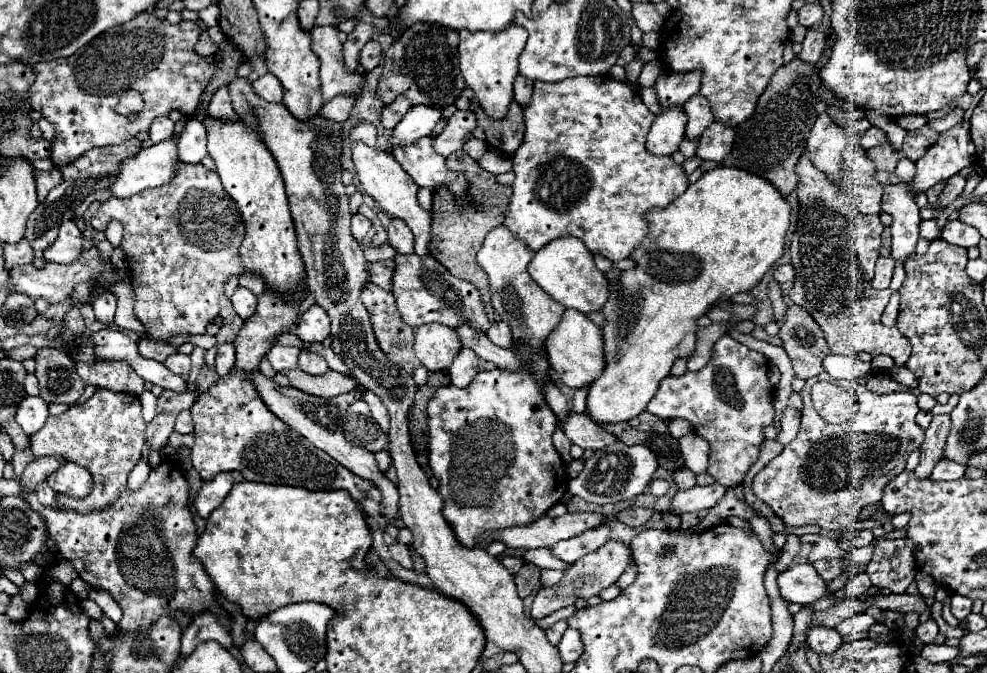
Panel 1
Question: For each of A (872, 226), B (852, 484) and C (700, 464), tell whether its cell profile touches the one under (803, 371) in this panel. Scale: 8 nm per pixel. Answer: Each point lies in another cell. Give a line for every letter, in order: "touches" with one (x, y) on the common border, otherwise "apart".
A: touches (817, 324)
B: touches (815, 376)
C: apart

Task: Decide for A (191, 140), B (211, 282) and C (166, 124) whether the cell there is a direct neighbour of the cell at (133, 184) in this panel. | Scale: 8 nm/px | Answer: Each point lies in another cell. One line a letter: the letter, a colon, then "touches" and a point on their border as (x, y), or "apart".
A: touches (178, 137)
B: touches (149, 187)
C: touches (169, 137)

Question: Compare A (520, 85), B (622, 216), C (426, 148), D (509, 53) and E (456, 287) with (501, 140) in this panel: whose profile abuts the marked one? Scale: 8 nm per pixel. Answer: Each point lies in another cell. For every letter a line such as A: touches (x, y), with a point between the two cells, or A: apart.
A: touches (518, 104)
B: touches (523, 132)
C: apart
D: touches (490, 117)
E: apart

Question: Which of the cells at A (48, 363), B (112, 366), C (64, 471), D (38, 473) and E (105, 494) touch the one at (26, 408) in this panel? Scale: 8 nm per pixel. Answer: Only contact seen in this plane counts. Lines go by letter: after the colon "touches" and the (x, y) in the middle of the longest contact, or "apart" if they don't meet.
A: touches (43, 399)
B: apart
C: apart
D: apart
E: touches (41, 428)

